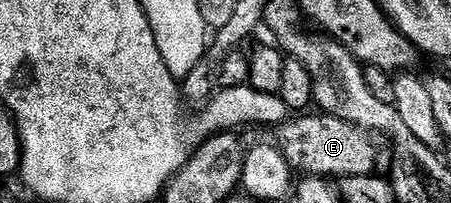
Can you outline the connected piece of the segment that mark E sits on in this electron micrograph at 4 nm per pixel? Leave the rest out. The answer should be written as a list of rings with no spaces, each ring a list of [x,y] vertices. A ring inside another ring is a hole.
[[[315,113],[289,117],[287,122],[275,127],[275,145],[293,171],[304,176],[331,176],[336,180],[364,174],[375,175],[378,169],[376,146],[372,143],[373,135],[367,130],[361,130],[359,126],[351,126],[332,114]]]

